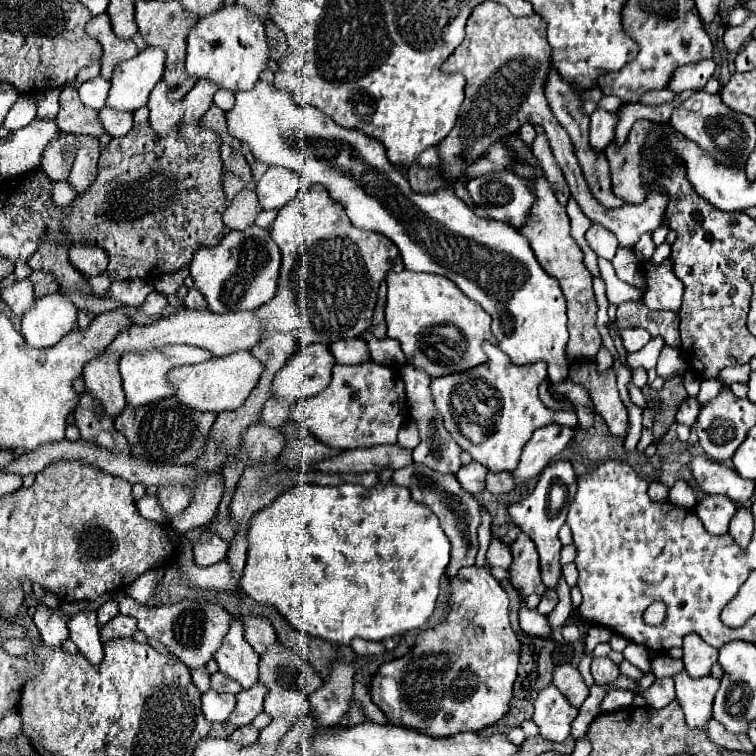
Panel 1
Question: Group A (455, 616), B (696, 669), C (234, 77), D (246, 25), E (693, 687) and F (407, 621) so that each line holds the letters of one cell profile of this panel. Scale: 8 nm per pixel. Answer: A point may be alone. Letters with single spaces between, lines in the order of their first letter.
A
B
C D
E
F

